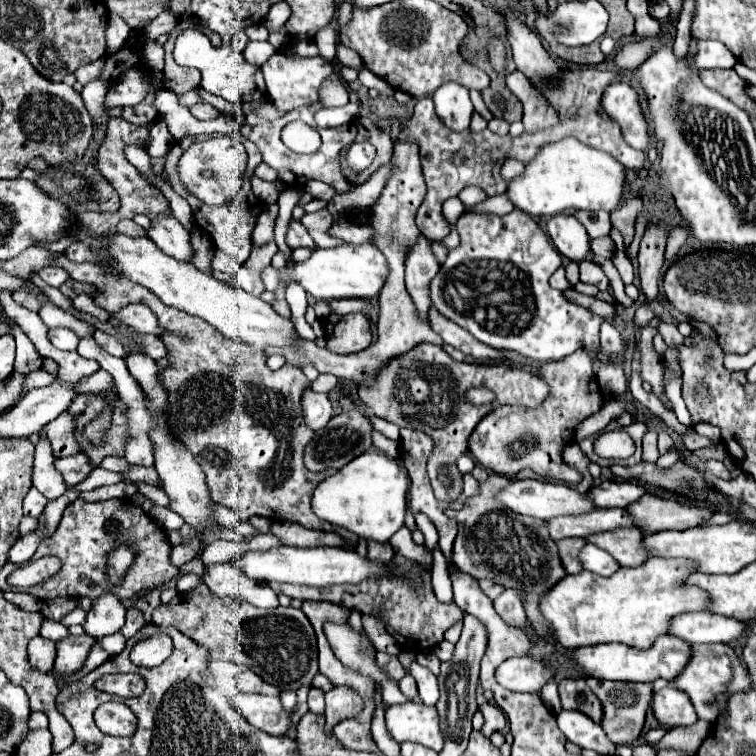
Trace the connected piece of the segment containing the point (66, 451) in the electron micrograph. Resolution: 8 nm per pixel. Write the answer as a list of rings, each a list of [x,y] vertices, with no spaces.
[[[62,412],[56,420],[44,426],[44,434],[52,442],[52,450],[56,458],[74,456],[80,452],[80,444],[74,436],[74,430],[76,430],[76,422],[70,412]]]

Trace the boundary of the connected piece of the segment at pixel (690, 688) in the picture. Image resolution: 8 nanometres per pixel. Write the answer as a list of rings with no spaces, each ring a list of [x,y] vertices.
[[[696,644],[696,646],[692,646],[692,658],[690,658],[686,670],[672,684],[690,696],[690,700],[698,712],[698,718],[702,718],[710,724],[718,716],[718,702],[716,702],[718,694],[730,696],[734,692],[732,686],[736,686],[736,692],[746,692],[752,686],[746,666],[740,664],[736,652],[728,644]]]

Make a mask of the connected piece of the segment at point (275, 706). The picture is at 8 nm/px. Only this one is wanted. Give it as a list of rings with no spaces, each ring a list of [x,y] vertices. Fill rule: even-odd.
[[[238,694],[232,704],[242,712],[242,716],[256,728],[272,734],[284,736],[290,728],[290,712],[284,712],[280,698],[262,694]]]

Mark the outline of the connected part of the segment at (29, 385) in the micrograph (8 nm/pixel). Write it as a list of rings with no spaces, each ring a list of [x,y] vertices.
[[[40,368],[40,370],[36,370],[36,372],[32,372],[32,374],[28,374],[26,376],[26,390],[22,390],[22,396],[28,392],[28,390],[32,390],[32,388],[42,388],[42,386],[50,386],[54,382],[54,374],[50,374],[50,372],[46,372],[44,368]]]

